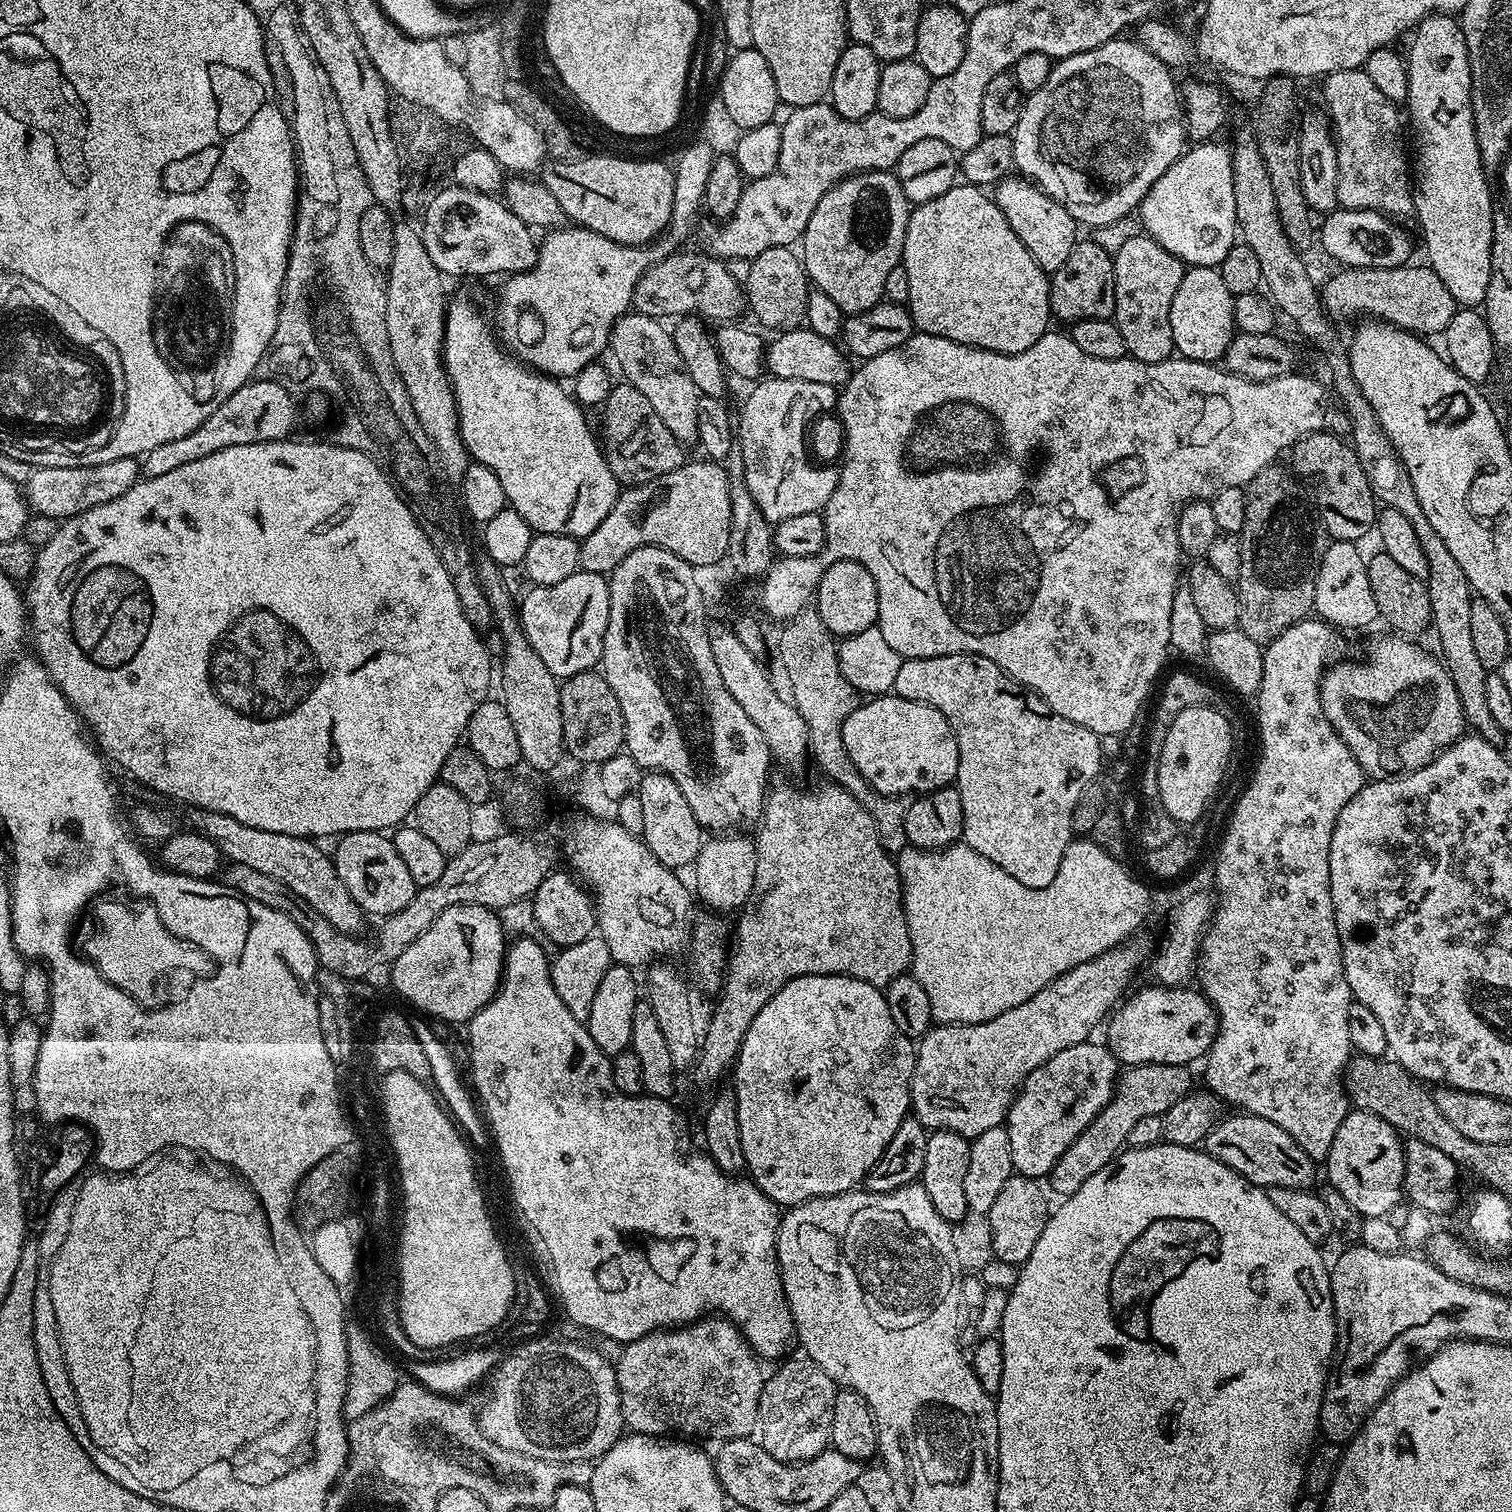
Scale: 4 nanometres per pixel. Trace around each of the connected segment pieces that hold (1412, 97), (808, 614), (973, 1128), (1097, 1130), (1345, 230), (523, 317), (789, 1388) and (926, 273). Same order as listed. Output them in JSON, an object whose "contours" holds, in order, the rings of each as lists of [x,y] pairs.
{"contours":[[[[1433,14],[1427,16],[1425,20],[1420,21],[1416,25],[1414,31],[1411,33],[1412,45],[1409,46],[1408,52],[1406,51],[1406,63],[1408,65],[1408,99],[1406,101],[1406,116],[1412,119],[1412,128],[1410,124],[1410,136],[1416,139],[1416,152],[1417,156],[1414,156],[1414,183],[1412,185],[1412,206],[1414,209],[1414,220],[1420,223],[1420,232],[1424,235],[1424,248],[1428,251],[1428,260],[1426,260],[1427,267],[1434,270],[1434,274],[1438,274],[1438,278],[1442,278],[1442,282],[1446,282],[1446,290],[1450,290],[1450,294],[1456,300],[1457,305],[1465,308],[1476,308],[1483,305],[1486,298],[1486,286],[1490,286],[1490,244],[1492,242],[1492,214],[1494,211],[1494,205],[1492,205],[1492,192],[1488,189],[1488,176],[1489,173],[1484,167],[1482,158],[1480,157],[1480,151],[1478,150],[1478,138],[1476,137],[1476,131],[1474,130],[1474,122],[1472,121],[1472,75],[1470,74],[1470,58],[1468,57],[1468,51],[1466,50],[1466,38],[1462,34],[1460,29],[1459,19],[1452,14]]],[[[812,606],[792,616],[781,628],[783,630],[778,638],[778,652],[788,676],[793,704],[807,724],[813,759],[816,758],[831,783],[846,789],[874,817],[884,848],[893,854],[903,852],[908,846],[906,810],[909,801],[905,797],[882,795],[870,787],[851,761],[841,736],[846,718],[860,705],[860,693],[850,685],[838,666],[837,645],[833,642],[832,633]]],[[[1136,942],[1122,943],[1090,962],[1074,966],[1074,970],[1066,970],[1066,974],[1054,978],[1054,982],[1038,990],[1034,998],[1022,1002],[1022,1006],[1014,1006],[1014,1010],[1006,1010],[1006,1014],[998,1014],[998,1018],[977,1024],[936,1024],[929,1028],[927,1034],[920,1037],[916,1050],[911,1115],[929,1130],[943,1130],[969,1138],[1001,1127],[1007,1121],[1008,1107],[1012,1105],[1025,1078],[1038,1066],[1054,1058],[1058,1050],[1085,1043],[1091,1037],[1088,1035],[1100,1023],[1101,1027],[1109,1013],[1121,1003],[1122,997],[1129,991],[1128,983],[1135,978],[1140,963],[1144,959],[1145,963],[1150,956],[1150,948],[1148,952],[1146,945],[1132,943]]],[[[1138,1064],[1128,1066],[1119,1073],[1116,1091],[1112,1093],[1110,1102],[1096,1115],[1094,1122],[1078,1134],[1071,1146],[1058,1158],[1051,1170],[1050,1181],[1057,1197],[1063,1198],[1074,1194],[1090,1178],[1090,1174],[1098,1174],[1102,1166],[1110,1163],[1114,1157],[1127,1145],[1130,1130],[1142,1122],[1147,1116],[1161,1117],[1164,1112],[1183,1096],[1193,1091],[1192,1076],[1187,1067],[1182,1064]]],[[[1337,207],[1336,211],[1327,213],[1321,220],[1324,221],[1318,224],[1318,248],[1320,244],[1321,250],[1344,268],[1397,268],[1413,259],[1411,234],[1400,225],[1403,223],[1383,212]]],[[[565,226],[549,231],[544,241],[539,241],[537,254],[537,262],[532,268],[526,269],[524,272],[517,272],[509,275],[504,281],[505,284],[500,288],[500,297],[496,300],[496,320],[494,319],[494,328],[498,333],[498,340],[501,345],[517,360],[524,361],[525,364],[536,369],[537,372],[543,372],[546,376],[553,378],[575,378],[579,372],[588,364],[597,363],[601,359],[600,355],[605,355],[606,349],[609,347],[612,338],[612,328],[616,325],[616,321],[625,315],[632,308],[632,295],[638,286],[638,282],[642,278],[642,274],[652,264],[656,264],[660,260],[671,256],[674,251],[674,245],[665,238],[657,239],[655,242],[647,246],[637,246],[635,244],[619,244],[610,238],[606,238],[602,234],[598,234],[589,228],[579,226]]],[[[806,1356],[787,1359],[773,1375],[765,1379],[762,1397],[759,1399],[759,1418],[757,1420],[758,1438],[763,1448],[774,1458],[784,1463],[800,1463],[813,1460],[824,1452],[831,1443],[830,1425],[833,1421],[834,1398],[838,1386],[817,1363]]],[[[960,182],[956,187],[946,190],[946,194],[925,204],[917,204],[911,209],[906,226],[902,257],[902,266],[906,270],[906,282],[910,282],[910,294],[906,307],[912,314],[913,325],[926,334],[950,338],[959,344],[968,344],[972,348],[985,348],[991,352],[1001,352],[1002,354],[1018,354],[1022,350],[1030,350],[1030,346],[1034,346],[1034,342],[1038,342],[1038,338],[1042,338],[1045,332],[1049,331],[1048,320],[1050,321],[1052,316],[1052,307],[1048,297],[1050,280],[1044,269],[1039,268],[1036,264],[1036,259],[1026,250],[1026,246],[1022,246],[1022,242],[1018,242],[1018,234],[1014,234],[1014,230],[1010,230],[1010,222],[1006,222],[995,199],[989,193],[987,196],[984,192],[987,191],[983,187]]]]}

